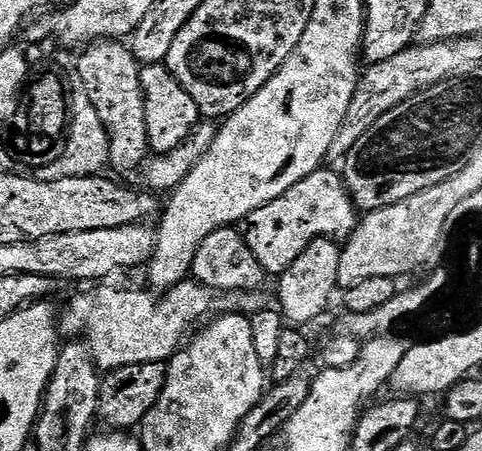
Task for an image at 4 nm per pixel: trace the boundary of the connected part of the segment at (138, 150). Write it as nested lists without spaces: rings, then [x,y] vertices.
[[[95,41],[79,55],[76,79],[87,92],[86,103],[91,106],[94,119],[101,122],[107,135],[110,167],[119,172],[138,169],[149,155],[145,106],[140,88],[140,65],[122,41]]]

